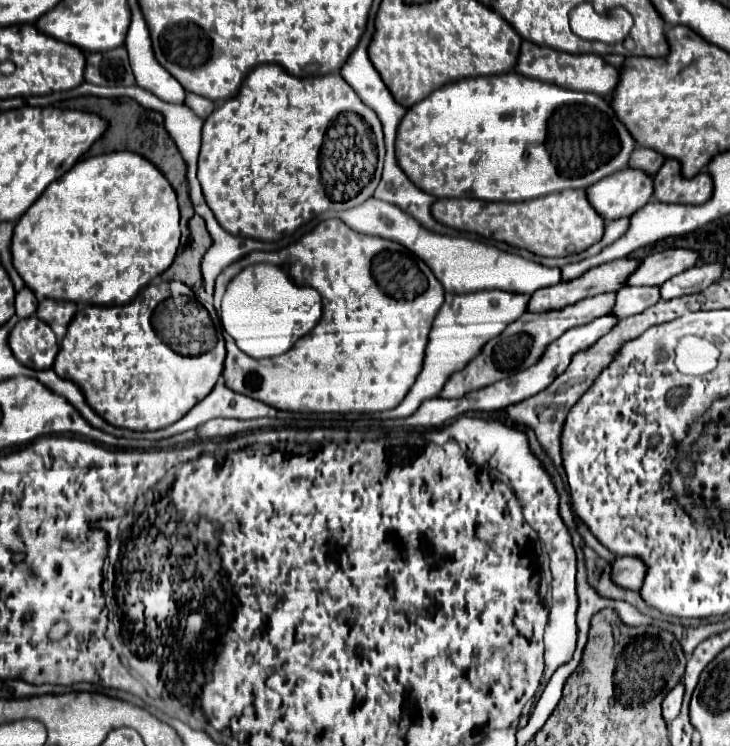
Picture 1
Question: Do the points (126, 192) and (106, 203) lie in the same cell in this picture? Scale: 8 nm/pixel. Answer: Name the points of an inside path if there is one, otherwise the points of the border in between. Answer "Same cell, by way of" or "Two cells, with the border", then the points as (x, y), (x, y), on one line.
Same cell, by way of (109, 211)

